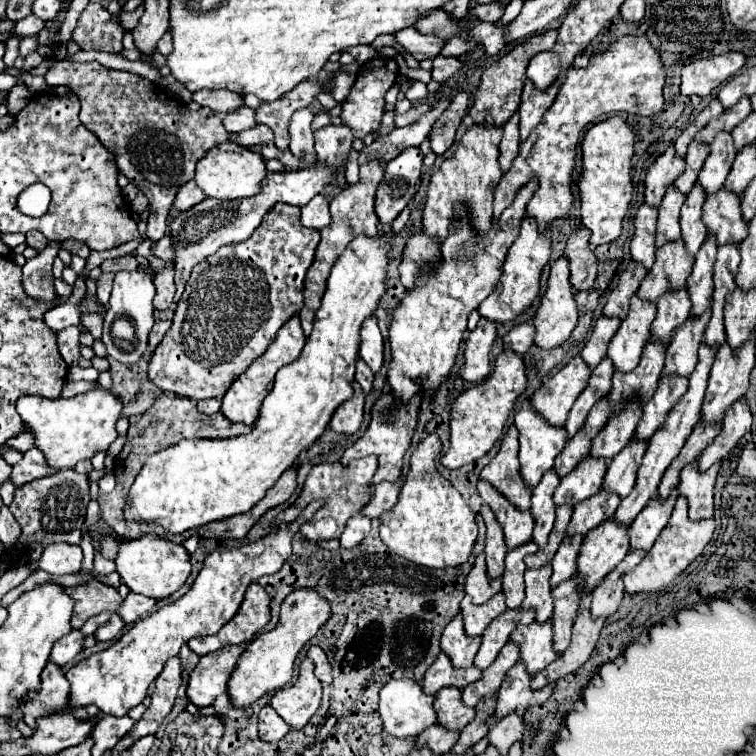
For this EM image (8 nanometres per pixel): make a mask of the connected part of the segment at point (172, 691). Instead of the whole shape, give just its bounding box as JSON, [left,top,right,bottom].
[112,657,182,755]

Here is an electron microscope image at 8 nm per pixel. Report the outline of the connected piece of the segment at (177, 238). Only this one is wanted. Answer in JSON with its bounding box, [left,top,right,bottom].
[170,165,332,301]

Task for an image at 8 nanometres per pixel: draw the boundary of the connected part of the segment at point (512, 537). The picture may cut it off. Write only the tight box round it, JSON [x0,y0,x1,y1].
[478,479,534,549]

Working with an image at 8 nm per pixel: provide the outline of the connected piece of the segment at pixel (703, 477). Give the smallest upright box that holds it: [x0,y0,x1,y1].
[678,461,720,519]

